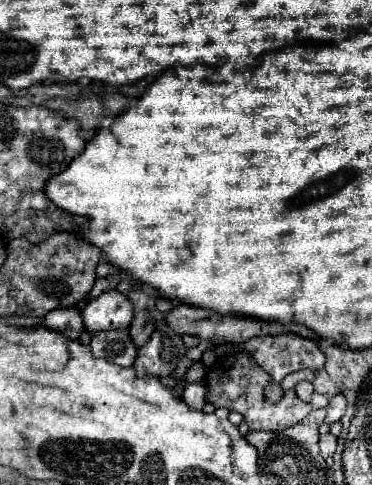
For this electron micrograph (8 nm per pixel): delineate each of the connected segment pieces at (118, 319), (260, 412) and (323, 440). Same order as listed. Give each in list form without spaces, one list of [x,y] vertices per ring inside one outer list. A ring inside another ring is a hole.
[[[104,292],[102,296],[90,300],[86,308],[80,312],[84,330],[88,334],[96,334],[100,330],[128,330],[134,314],[132,314],[132,304],[130,300],[116,292]]]
[[[238,352],[238,354],[224,354],[220,356],[214,366],[208,368],[208,394],[206,394],[206,402],[216,406],[216,408],[228,408],[232,412],[240,412],[248,424],[250,430],[266,430],[266,432],[274,432],[274,430],[282,430],[288,426],[294,426],[296,422],[300,422],[310,410],[312,406],[302,402],[296,396],[294,386],[298,382],[314,382],[316,374],[312,370],[300,370],[294,372],[290,376],[286,376],[280,386],[282,386],[282,398],[278,402],[270,402],[264,396],[266,386],[272,382],[270,374],[266,374],[258,362],[248,354],[248,352]]]
[[[332,434],[320,436],[320,454],[328,464],[332,464],[334,450],[336,450],[336,436],[332,436]]]

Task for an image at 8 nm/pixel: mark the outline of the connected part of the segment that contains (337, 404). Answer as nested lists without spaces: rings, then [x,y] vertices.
[[[342,394],[334,396],[326,408],[326,424],[338,422],[344,416],[344,410],[346,410],[346,398]]]

